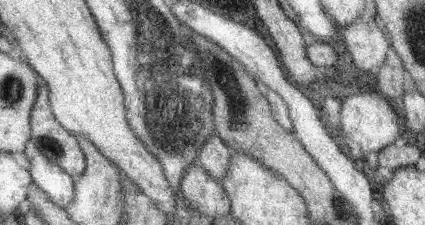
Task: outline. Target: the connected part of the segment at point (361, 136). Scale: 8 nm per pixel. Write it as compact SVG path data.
M366 92L366 94L342 94L342 112L340 112L342 132L340 132L338 138L342 140L342 144L344 144L346 140L356 142L356 144L362 148L362 152L366 152L366 154L370 154L370 152L378 152L378 154L380 154L384 148L392 146L394 140L400 136L400 120L406 120L406 118L400 118L400 116L394 112L392 102L390 102L388 98L382 98L382 96L376 94L376 92Z

